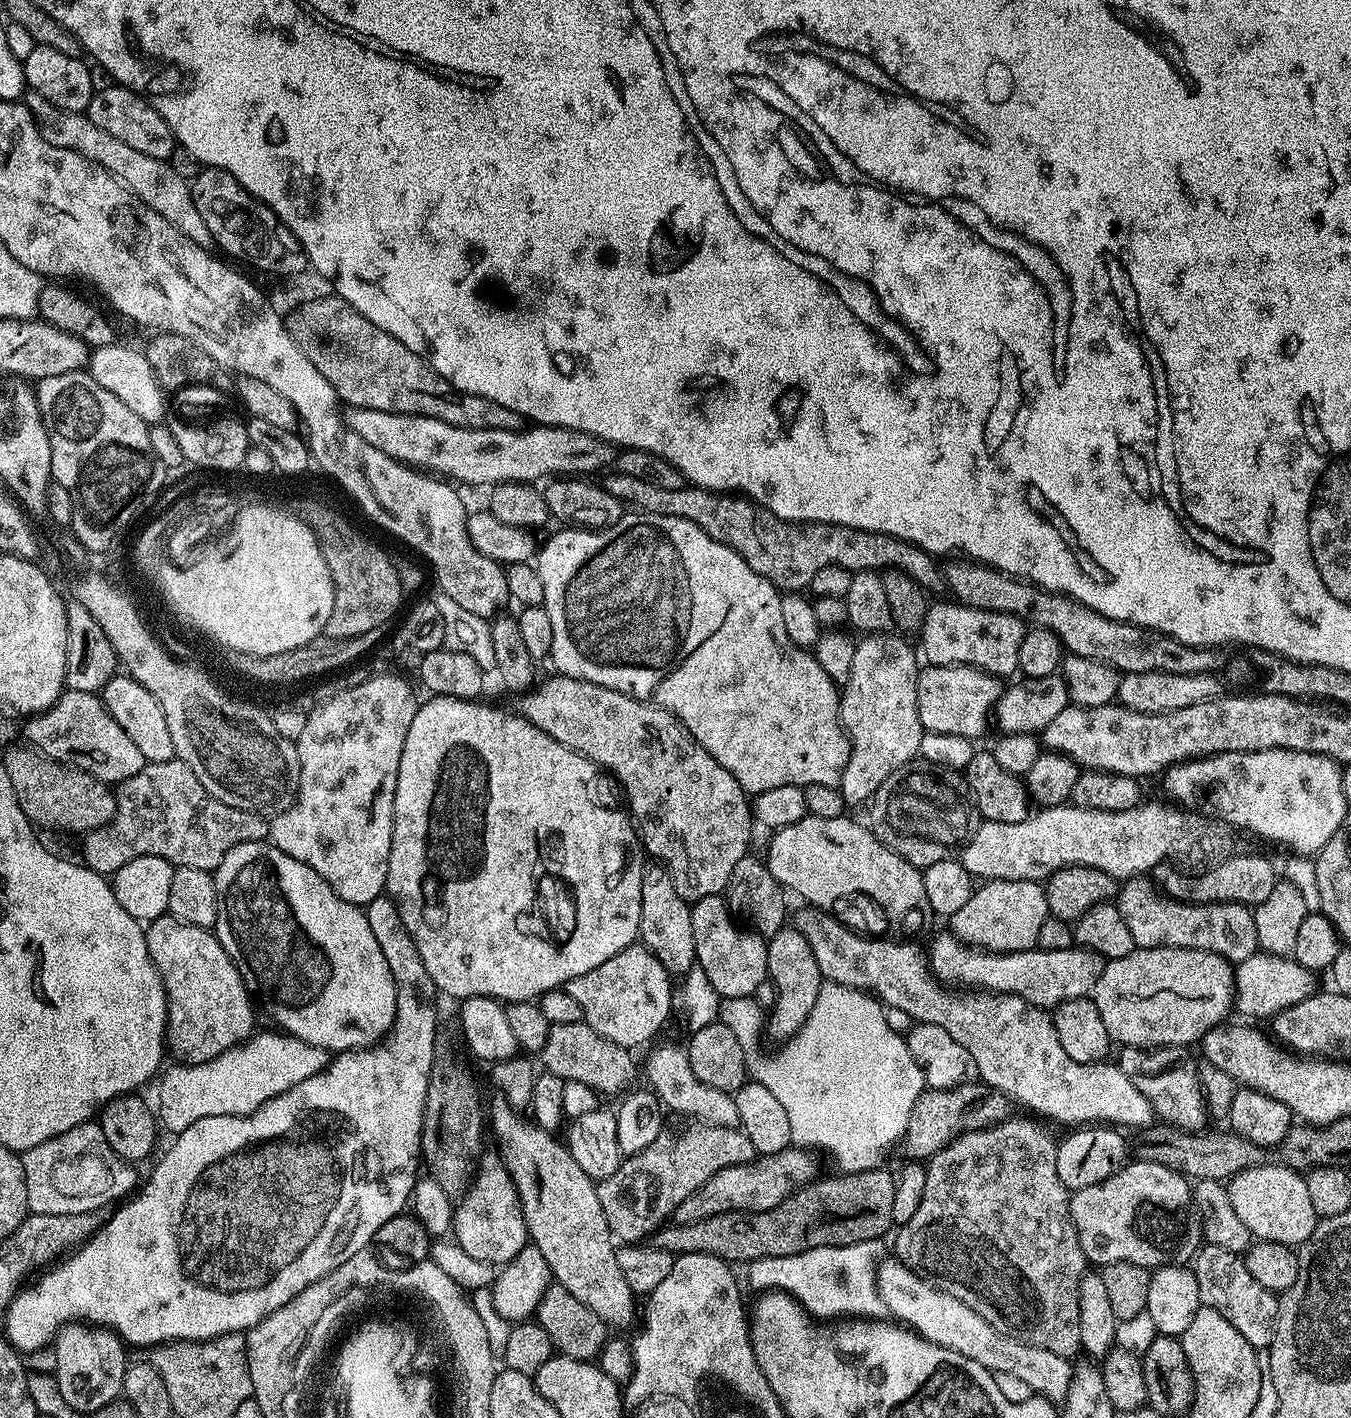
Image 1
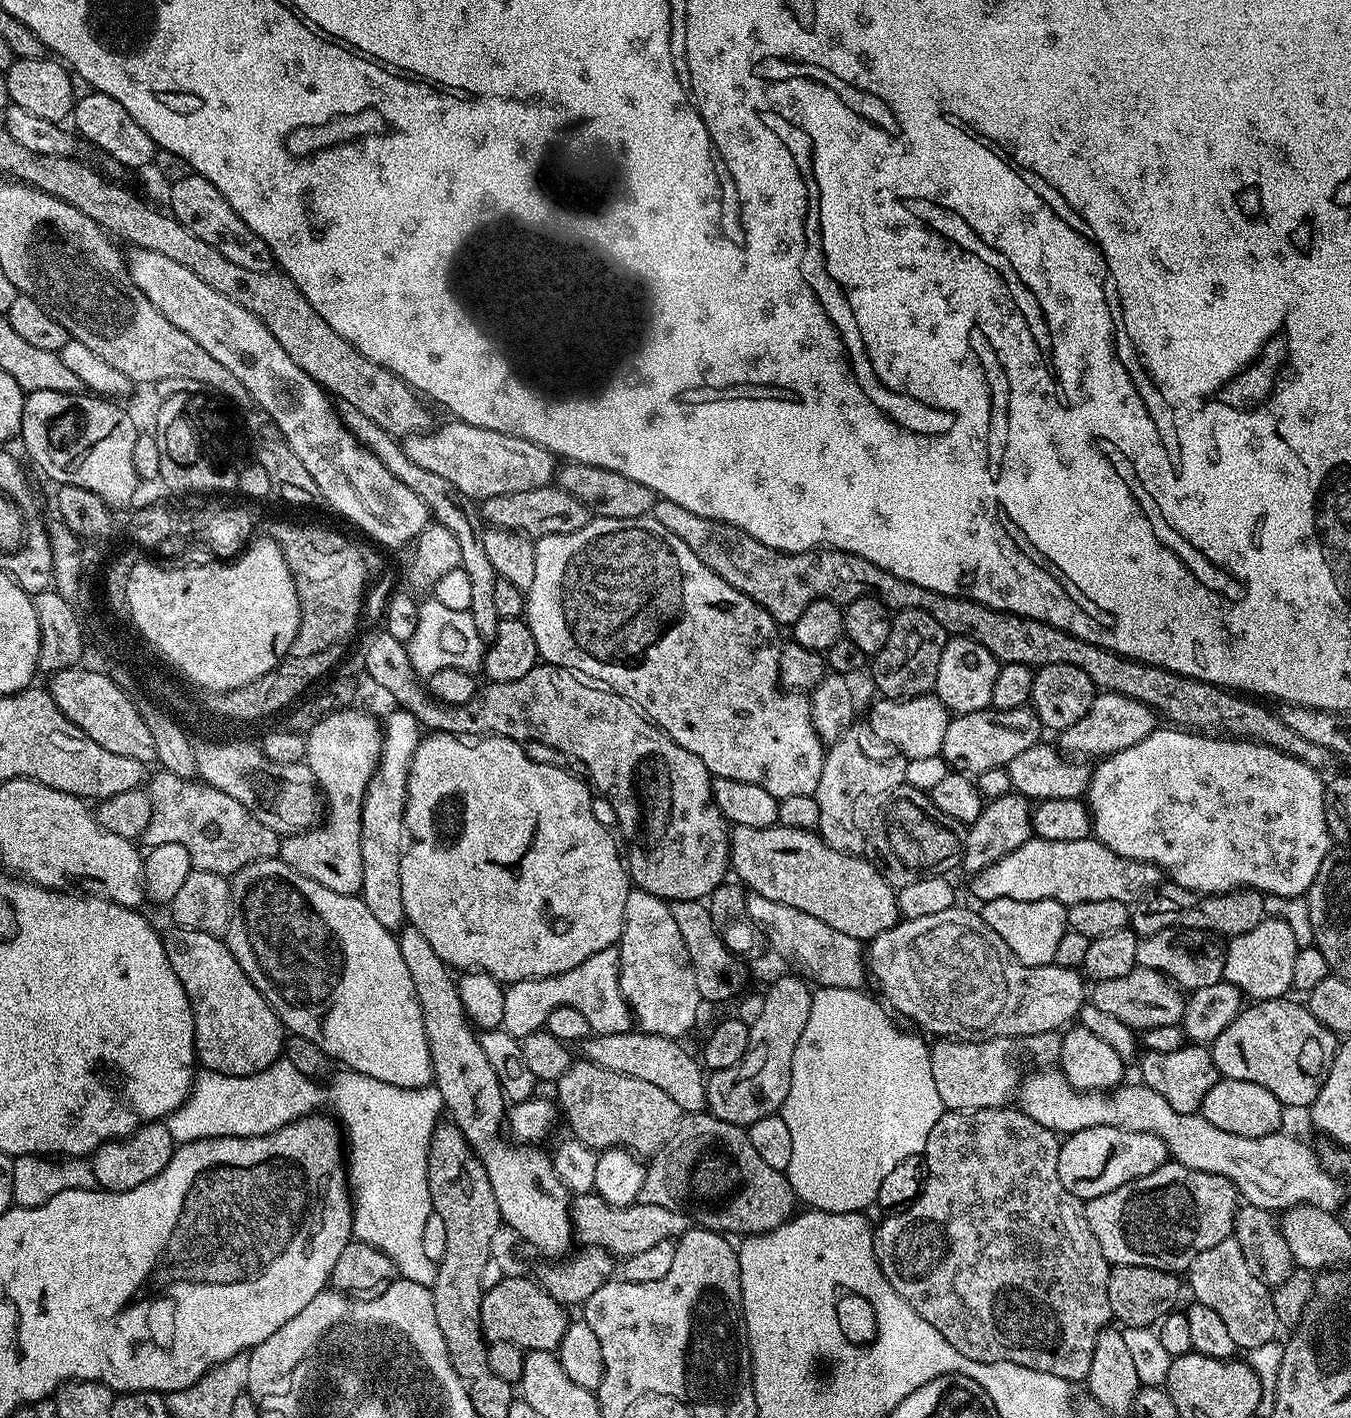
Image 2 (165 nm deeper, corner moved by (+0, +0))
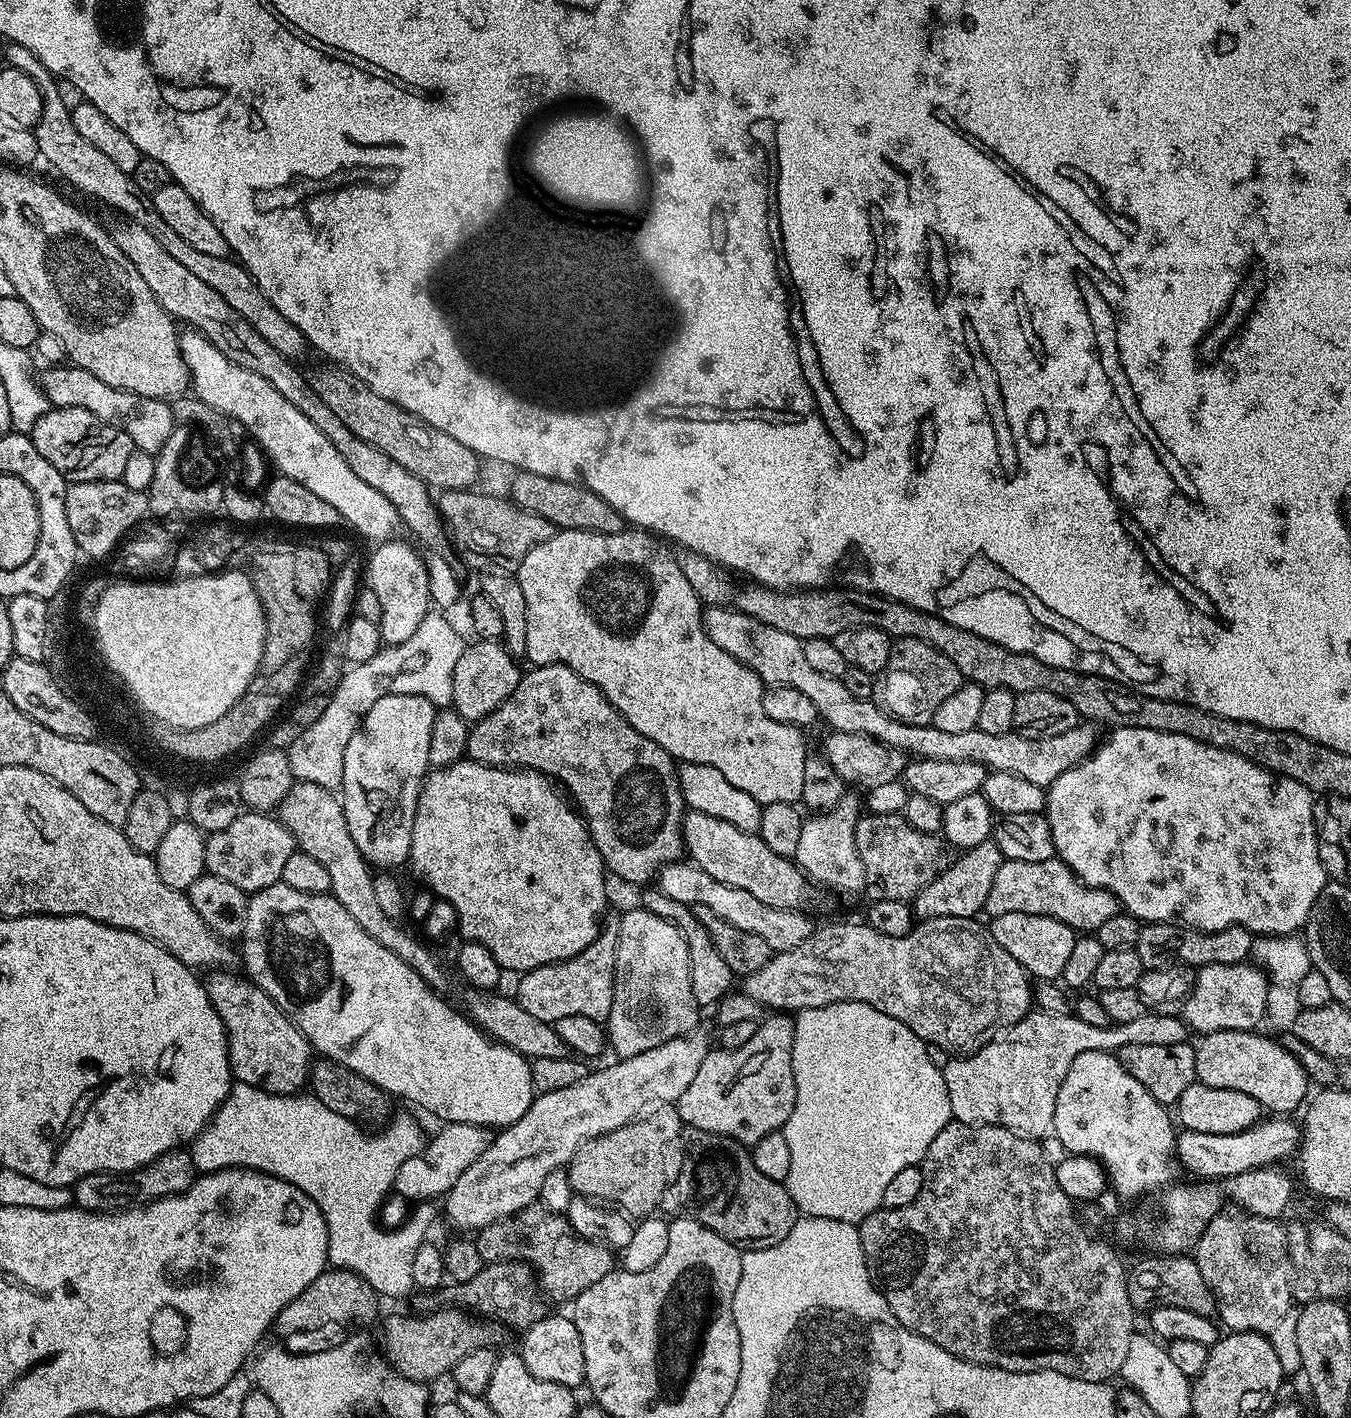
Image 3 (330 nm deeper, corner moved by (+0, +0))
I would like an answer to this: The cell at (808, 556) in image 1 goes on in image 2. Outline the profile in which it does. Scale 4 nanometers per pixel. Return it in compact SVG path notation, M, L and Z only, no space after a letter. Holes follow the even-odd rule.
M657 499L650 515L658 522L662 522L662 526L666 526L666 530L670 530L670 534L678 534L678 538L682 538L682 542L686 542L686 546L690 546L690 550L694 550L694 554L698 554L698 558L702 558L702 562L706 566L710 566L710 570L714 570L714 574L718 574L718 578L730 582L730 586L734 586L734 590L738 590L754 602L758 602L758 606L762 606L768 611L777 625L790 626L802 615L802 610L806 610L806 606L810 606L810 602L815 600L833 600L836 604L846 606L863 596L874 596L878 600L883 600L887 608L893 613L911 608L926 610L926 614L930 614L930 618L934 618L934 622L938 622L938 626L945 628L949 634L965 636L982 646L986 646L986 650L990 650L990 654L994 654L994 658L999 660L1001 664L1025 664L1033 670L1042 664L1046 666L1054 666L1055 664L1078 666L1078 670L1086 670L1086 674L1090 674L1090 678L1096 684L1097 689L1122 694L1126 698L1134 698L1138 702L1150 706L1152 711L1159 714L1163 719L1165 716L1168 719L1165 721L1171 722L1173 725L1183 726L1188 730L1225 728L1228 731L1225 733L1229 737L1254 740L1257 744L1269 744L1274 750L1298 758L1306 766L1317 770L1325 770L1324 768L1330 767L1332 760L1334 761L1333 752L1314 742L1309 742L1307 738L1301 738L1296 731L1290 730L1290 726L1286 726L1286 722L1282 722L1279 714L1263 708L1260 705L1263 703L1257 702L1247 695L1220 688L1217 684L1208 684L1204 680L1180 676L1165 668L1155 668L1153 664L1142 664L1139 660L1127 660L1117 652L1099 648L1097 644L1079 640L1077 636L1072 636L1069 632L1063 632L1037 620L1030 620L1026 616L1015 616L1013 612L999 612L993 608L987 608L985 604L979 604L961 596L947 596L946 594L938 594L934 590L926 590L926 586L914 586L914 582L906 582L902 578L890 574L890 570L882 570L882 566L874 566L874 562L866 562L866 558L858 558L849 552L839 552L837 548L823 547L810 552L779 552L770 546L762 546L762 542L758 542L758 538L750 538L750 534L746 534L740 528L730 526L726 522L702 518L702 514L693 514L690 510L686 510L686 506L678 506L669 500Z

